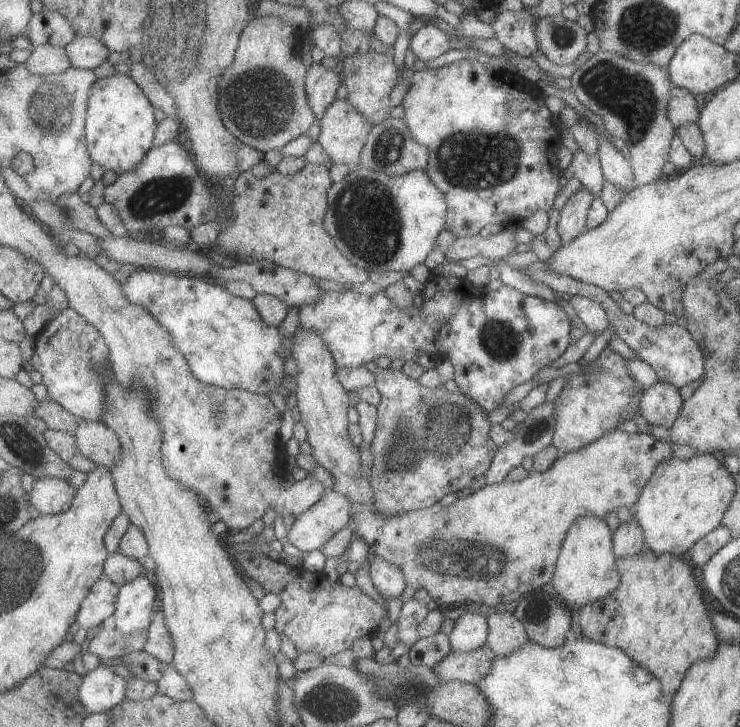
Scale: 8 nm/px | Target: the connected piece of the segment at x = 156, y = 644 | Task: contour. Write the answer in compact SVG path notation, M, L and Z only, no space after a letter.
M164 609L155 614L153 625L149 630L149 641L145 649L169 665L172 665L175 661L177 643L168 626Z

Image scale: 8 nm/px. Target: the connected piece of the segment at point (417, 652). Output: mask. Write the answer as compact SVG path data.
M438 633L431 637L423 637L409 652L412 664L423 666L433 671L452 652L450 635Z

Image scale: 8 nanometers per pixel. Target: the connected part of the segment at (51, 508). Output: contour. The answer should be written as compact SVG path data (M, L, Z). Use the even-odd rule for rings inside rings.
M48 477L36 482L30 497L32 505L44 516L59 515L74 506L78 491L66 479Z

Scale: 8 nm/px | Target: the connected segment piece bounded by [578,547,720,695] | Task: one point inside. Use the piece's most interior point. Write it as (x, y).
(656, 614)

